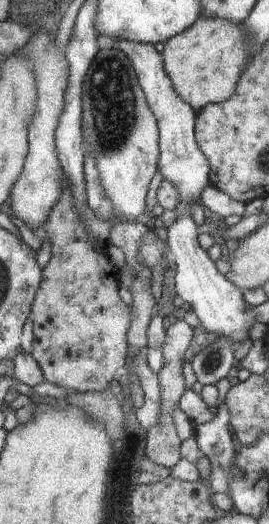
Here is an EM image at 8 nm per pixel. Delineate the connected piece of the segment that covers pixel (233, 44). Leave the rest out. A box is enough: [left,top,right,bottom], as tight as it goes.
[162,16,252,113]

